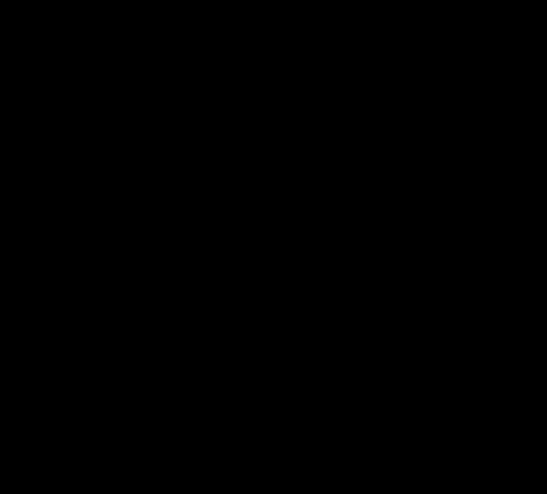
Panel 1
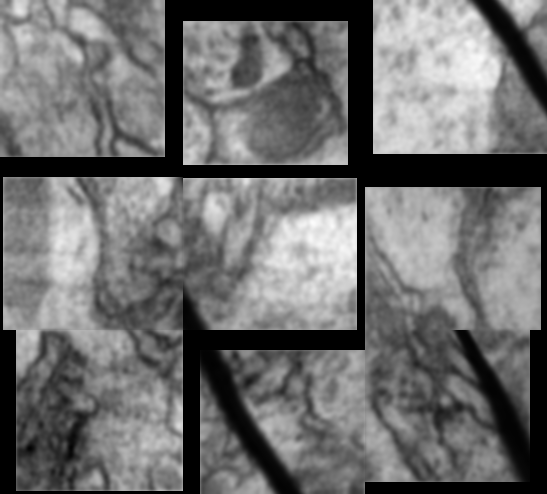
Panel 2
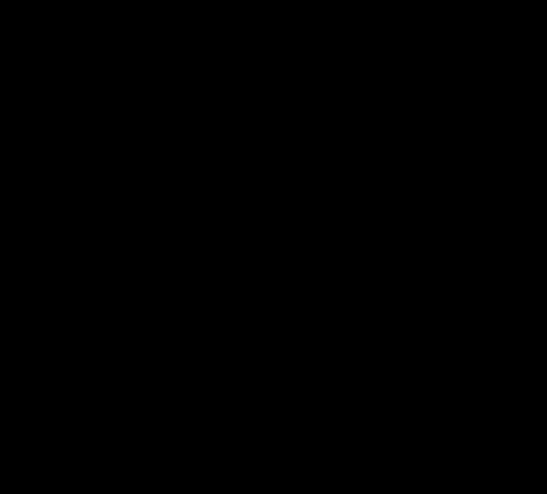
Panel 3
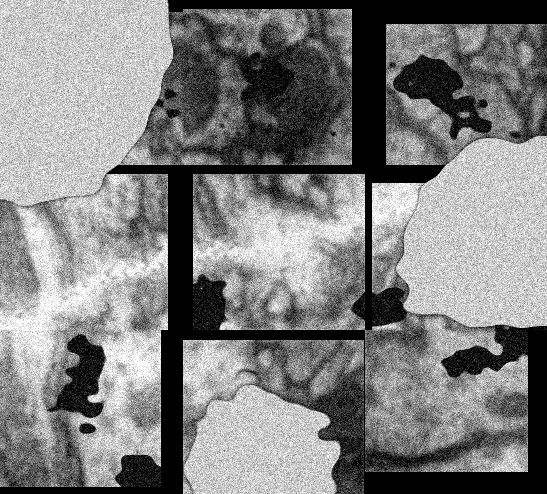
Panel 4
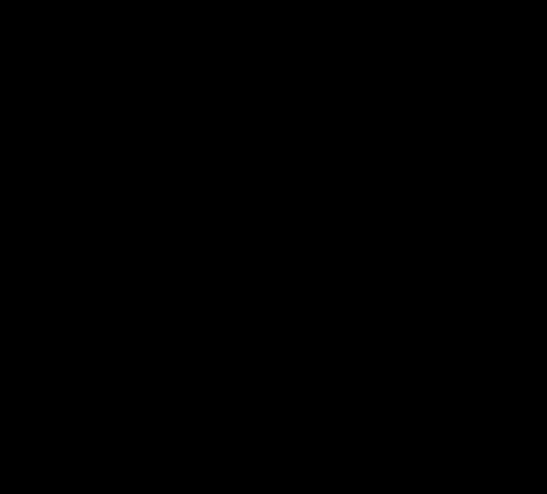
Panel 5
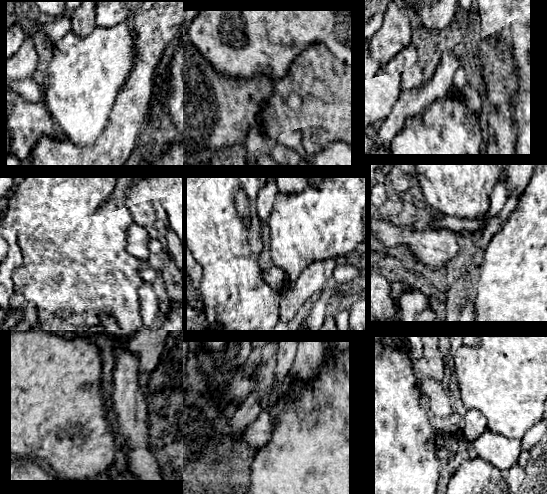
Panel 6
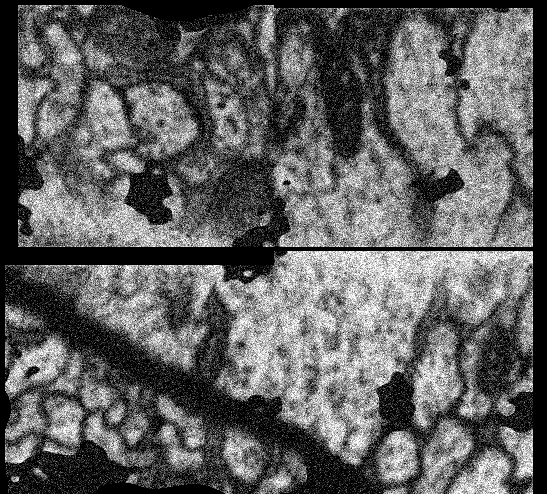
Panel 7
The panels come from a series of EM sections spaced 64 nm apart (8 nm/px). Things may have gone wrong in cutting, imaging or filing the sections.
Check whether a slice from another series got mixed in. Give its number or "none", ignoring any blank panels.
7

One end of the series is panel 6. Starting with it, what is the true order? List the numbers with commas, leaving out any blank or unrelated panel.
6, 2, 4

